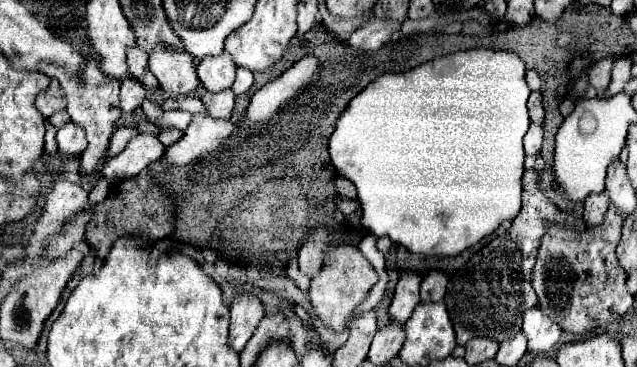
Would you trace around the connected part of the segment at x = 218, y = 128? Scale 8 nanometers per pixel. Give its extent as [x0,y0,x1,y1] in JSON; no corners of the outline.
[165,115,235,165]

